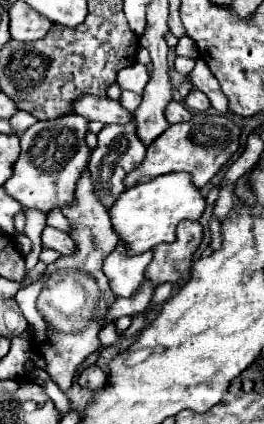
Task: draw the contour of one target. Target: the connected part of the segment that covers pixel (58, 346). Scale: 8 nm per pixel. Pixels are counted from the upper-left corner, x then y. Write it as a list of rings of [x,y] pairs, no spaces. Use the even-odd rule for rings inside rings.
[[[37,280],[35,284],[29,284],[29,286],[25,286],[25,288],[21,288],[21,290],[17,292],[17,304],[19,304],[21,312],[23,312],[25,318],[27,318],[27,324],[31,326],[29,336],[31,336],[33,346],[39,346],[37,352],[45,358],[45,364],[47,364],[45,370],[47,370],[47,374],[53,378],[53,382],[59,386],[59,390],[61,390],[63,394],[67,394],[69,388],[71,388],[71,384],[73,384],[73,378],[75,378],[77,368],[83,364],[83,360],[85,360],[89,354],[93,354],[93,352],[97,352],[97,350],[101,348],[101,340],[99,340],[97,336],[99,336],[103,324],[91,322],[83,332],[73,334],[73,336],[63,336],[63,334],[51,332],[51,328],[47,328],[47,326],[43,324],[43,318],[39,316],[37,306],[35,306],[35,298],[39,296],[39,288],[41,288],[41,280]]]

